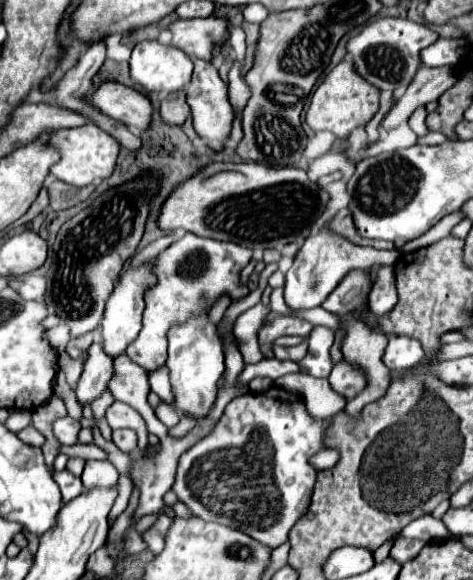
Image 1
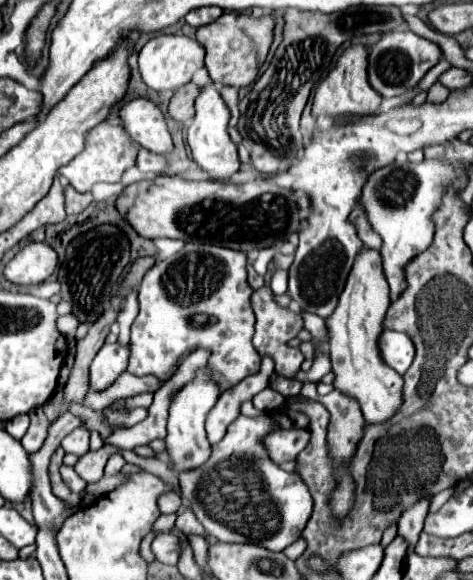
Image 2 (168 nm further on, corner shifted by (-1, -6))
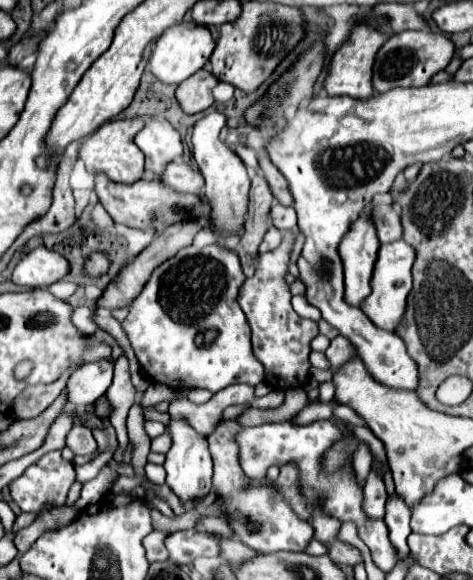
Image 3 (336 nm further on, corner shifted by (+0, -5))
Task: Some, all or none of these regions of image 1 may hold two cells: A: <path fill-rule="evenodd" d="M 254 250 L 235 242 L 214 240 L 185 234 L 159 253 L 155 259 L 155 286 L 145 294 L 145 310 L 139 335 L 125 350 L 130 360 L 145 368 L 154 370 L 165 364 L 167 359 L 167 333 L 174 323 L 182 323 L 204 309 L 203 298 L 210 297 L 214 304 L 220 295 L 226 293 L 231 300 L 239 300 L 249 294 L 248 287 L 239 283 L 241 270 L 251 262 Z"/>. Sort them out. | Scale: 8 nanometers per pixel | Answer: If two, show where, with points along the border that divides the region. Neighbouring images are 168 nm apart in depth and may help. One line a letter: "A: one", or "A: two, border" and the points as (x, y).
A: one

